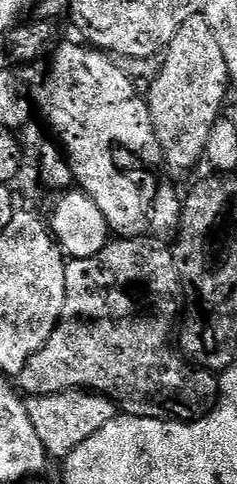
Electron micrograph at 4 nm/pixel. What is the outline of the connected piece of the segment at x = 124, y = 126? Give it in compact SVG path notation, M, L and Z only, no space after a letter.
M59 43L53 49L46 89L42 92L42 112L55 132L57 143L70 159L74 183L100 208L109 231L118 238L173 237L182 220L180 192L170 184L158 184L158 176L150 172L163 163L162 147L154 133L149 103L138 94L134 81L113 55L93 46Z

